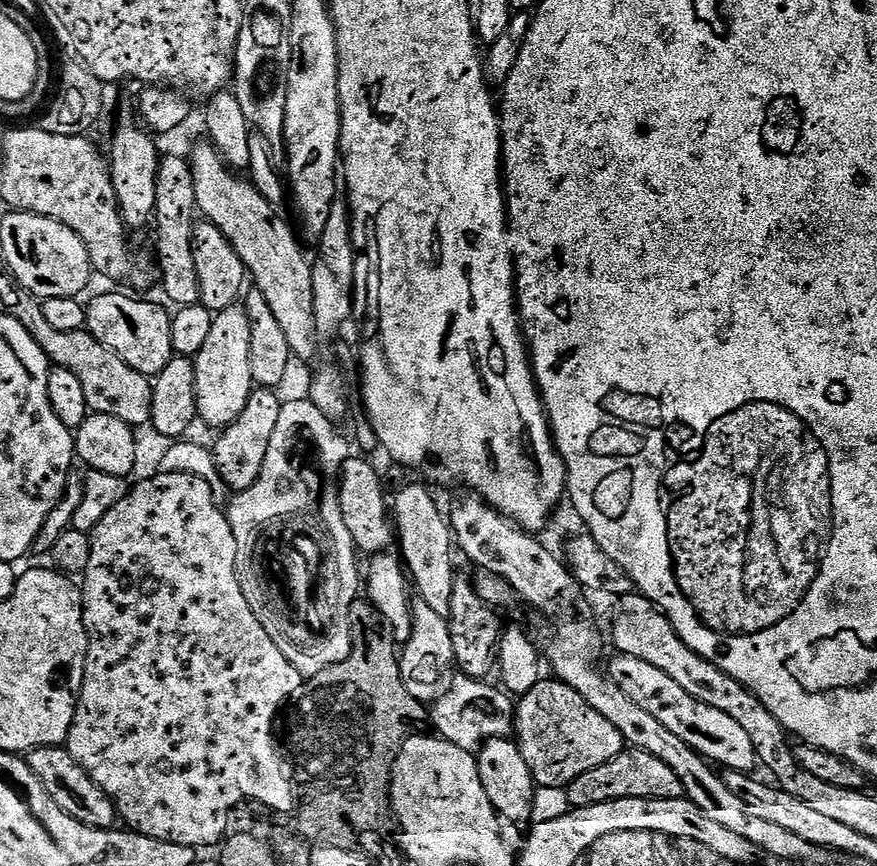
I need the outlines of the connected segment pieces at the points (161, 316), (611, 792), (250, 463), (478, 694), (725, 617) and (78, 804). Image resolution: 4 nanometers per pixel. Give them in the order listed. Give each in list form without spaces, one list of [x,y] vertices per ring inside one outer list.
[[[104,292],[92,301],[87,301],[88,322],[86,331],[106,350],[114,350],[126,366],[138,370],[144,376],[155,378],[172,361],[172,316],[167,307],[159,308],[148,300],[135,300],[132,296],[123,296],[120,292]]]
[[[625,750],[610,758],[610,762],[586,770],[582,778],[574,778],[574,782],[568,784],[566,791],[571,807],[576,810],[611,800],[679,800],[684,796],[678,776],[664,762],[639,750]]]
[[[253,387],[248,405],[244,407],[242,414],[238,414],[233,424],[228,425],[217,435],[220,437],[217,438],[216,445],[211,445],[210,451],[216,464],[219,483],[224,483],[229,488],[229,493],[249,490],[262,472],[282,405],[281,398],[276,395],[273,389]]]
[[[459,678],[430,704],[430,724],[439,739],[476,754],[488,740],[507,740],[514,732],[514,700],[492,682]]]
[[[744,400],[744,404],[736,404],[736,408],[728,408],[728,412],[720,412],[720,416],[704,428],[704,436],[700,436],[696,448],[664,456],[660,484],[656,484],[656,504],[660,504],[660,520],[664,520],[668,576],[672,576],[672,584],[676,584],[676,600],[680,600],[680,608],[692,612],[692,620],[696,620],[704,632],[712,632],[716,640],[756,640],[756,636],[764,636],[764,632],[788,624],[788,620],[808,604],[812,588],[820,584],[824,564],[828,564],[828,552],[832,552],[832,540],[836,540],[836,480],[832,480],[832,452],[828,452],[824,436],[812,428],[812,420],[804,420],[796,408],[780,404],[780,400]]]
[[[57,746],[54,748],[35,748],[33,752],[27,753],[26,759],[30,770],[46,786],[46,794],[70,814],[78,822],[82,822],[88,828],[107,828],[109,830],[121,823],[122,817],[116,811],[116,802],[112,797],[106,795],[96,783],[90,778],[90,774],[70,753],[67,747]]]

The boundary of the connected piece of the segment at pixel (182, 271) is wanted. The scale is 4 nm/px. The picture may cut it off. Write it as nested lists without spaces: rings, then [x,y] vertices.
[[[165,155],[161,159],[156,179],[156,211],[154,213],[156,250],[160,254],[158,280],[164,283],[164,292],[169,300],[167,303],[176,308],[200,303],[198,266],[194,266],[194,250],[192,249],[192,229],[197,216],[191,163],[185,157],[183,160],[180,156]]]

